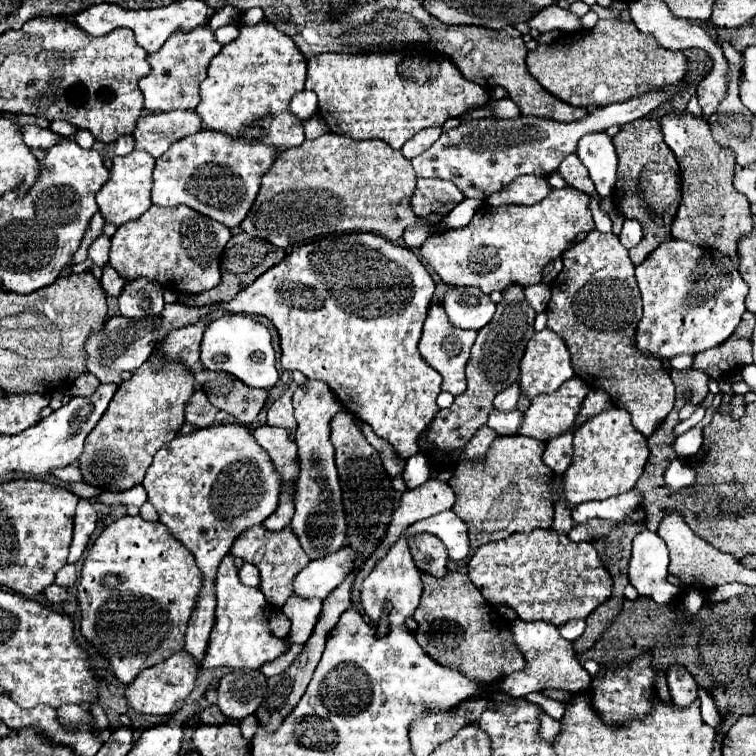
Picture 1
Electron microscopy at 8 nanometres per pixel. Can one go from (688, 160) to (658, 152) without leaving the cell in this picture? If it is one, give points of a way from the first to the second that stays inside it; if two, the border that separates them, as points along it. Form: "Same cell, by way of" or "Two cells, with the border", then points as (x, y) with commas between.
Two cells, with the border (660, 120), (665, 144), (673, 151), (680, 168), (681, 199), (680, 204), (676, 207), (675, 219), (673, 224), (671, 224), (672, 238)

